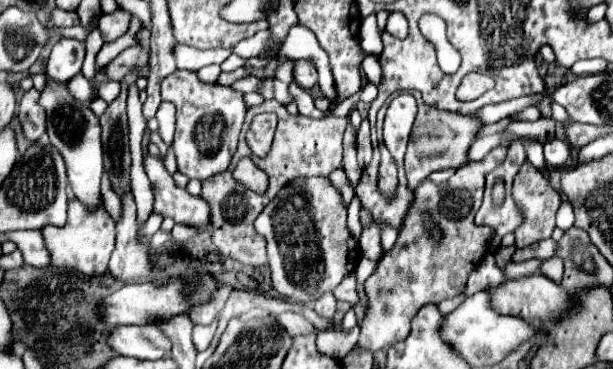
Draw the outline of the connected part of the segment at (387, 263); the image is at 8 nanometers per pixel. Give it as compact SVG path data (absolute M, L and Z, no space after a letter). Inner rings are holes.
M495 147L485 159L459 167L445 187L437 187L429 179L415 189L415 203L419 209L431 211L433 221L443 229L445 237L439 245L431 241L403 241L403 231L393 249L379 261L375 273L365 281L369 309L361 323L361 337L353 351L379 351L403 341L411 331L411 319L427 303L439 303L463 293L467 277L483 261L493 239L491 227L475 225L475 213L481 207L485 175L503 163L507 147Z

